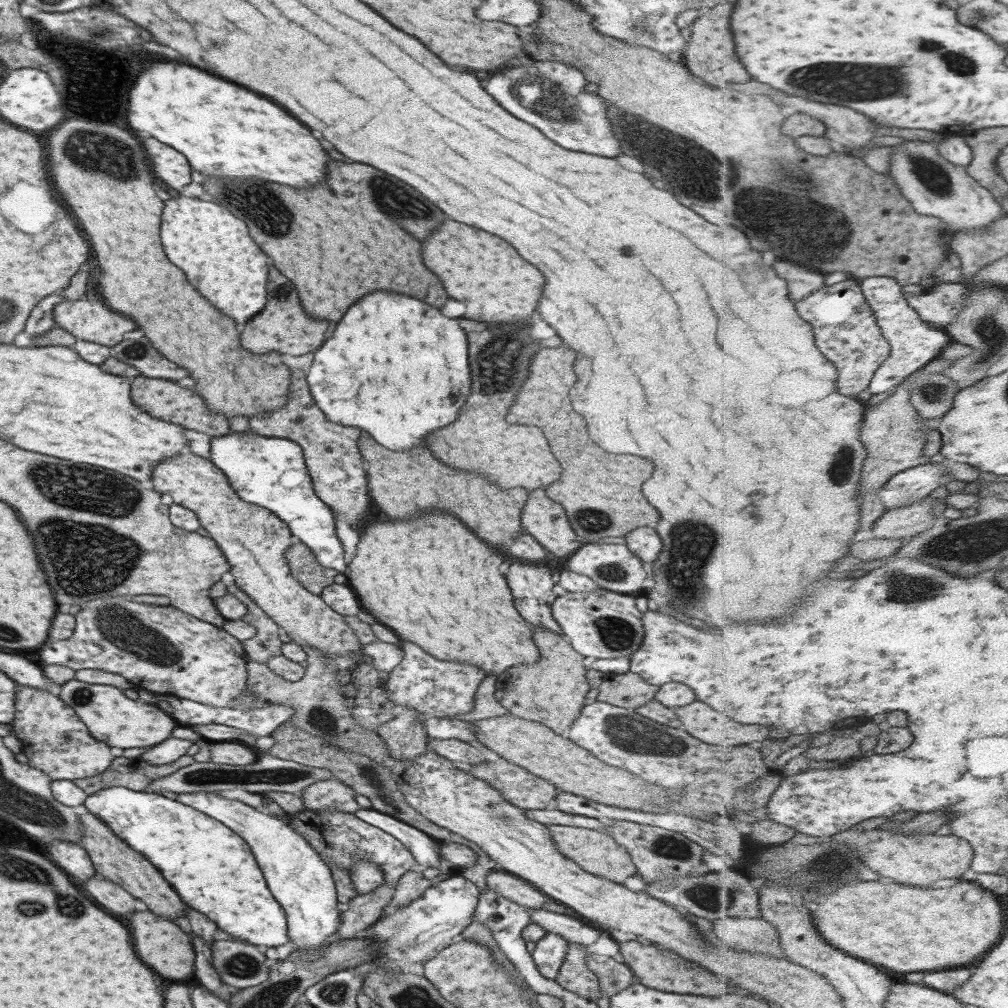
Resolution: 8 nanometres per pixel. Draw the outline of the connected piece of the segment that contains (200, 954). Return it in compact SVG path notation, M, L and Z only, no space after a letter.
M192 934L192 944L194 950L196 950L193 978L197 980L200 986L208 989L212 994L224 999L226 1002L229 1002L228 995L220 993L220 986L224 982L220 980L220 976L218 976L212 964L213 956L210 954L210 948L204 944L204 940L200 936L194 936L194 934Z

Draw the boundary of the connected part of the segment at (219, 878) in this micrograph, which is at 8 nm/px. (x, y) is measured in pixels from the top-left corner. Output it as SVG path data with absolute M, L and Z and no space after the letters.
M121 786L88 795L82 809L94 814L130 848L154 862L180 898L206 914L220 930L261 949L276 948L289 941L282 906L272 898L248 844L230 828L160 793Z

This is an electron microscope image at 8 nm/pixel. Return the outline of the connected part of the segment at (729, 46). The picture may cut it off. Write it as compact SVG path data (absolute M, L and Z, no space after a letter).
M717 4L712 8L702 11L691 26L691 39L685 48L686 66L692 68L692 74L702 76L708 84L744 84L752 80L752 74L742 64L742 58L736 52L736 40L732 30L732 14L734 4Z

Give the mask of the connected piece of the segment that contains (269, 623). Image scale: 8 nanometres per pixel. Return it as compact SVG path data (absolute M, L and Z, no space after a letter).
M267 614L262 621L253 621L256 634L248 640L240 641L249 658L266 663L273 656L282 655L282 641L279 639L280 628Z

